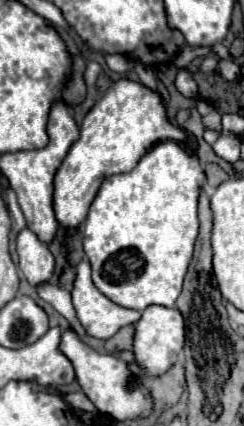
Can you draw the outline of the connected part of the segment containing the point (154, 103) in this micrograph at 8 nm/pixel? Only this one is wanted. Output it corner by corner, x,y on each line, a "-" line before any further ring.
118,80
112,88
108,88
86,114
80,126
80,138
70,146
54,176
54,214
58,224
66,228
66,234
74,234
84,222
88,206
104,178
128,172
154,146
154,142
166,138
184,144
188,152
196,152
196,144
188,138
188,134
168,122
166,106
156,92
132,80

